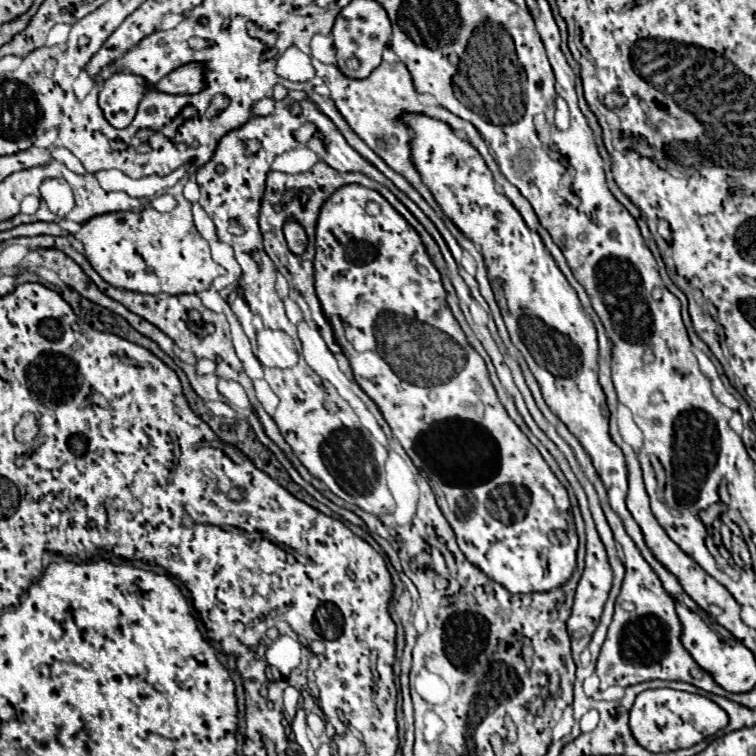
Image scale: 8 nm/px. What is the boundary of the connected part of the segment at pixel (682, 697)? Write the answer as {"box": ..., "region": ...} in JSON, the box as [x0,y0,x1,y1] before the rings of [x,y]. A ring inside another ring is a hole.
{"box":[630,689,728,753],"region":[[[674,689],[644,691],[636,697],[630,709],[630,731],[638,739],[638,743],[652,753],[692,747],[700,743],[700,739],[713,736],[718,730],[724,728],[726,723],[728,723],[726,713],[708,697],[674,691]]]}

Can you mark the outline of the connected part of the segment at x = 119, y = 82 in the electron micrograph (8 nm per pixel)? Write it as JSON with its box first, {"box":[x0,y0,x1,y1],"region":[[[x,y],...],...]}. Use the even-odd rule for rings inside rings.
{"box":[100,73,140,129],"region":[[[116,73],[100,89],[100,109],[112,127],[124,129],[132,123],[140,103],[140,77]]]}

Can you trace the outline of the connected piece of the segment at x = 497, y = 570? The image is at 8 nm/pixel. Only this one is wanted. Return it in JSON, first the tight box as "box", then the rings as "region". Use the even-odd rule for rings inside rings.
{"box":[314,185,578,595],"region":[[[362,185],[340,187],[324,201],[318,215],[314,279],[324,315],[328,319],[336,315],[342,319],[342,349],[350,359],[356,383],[378,405],[394,437],[428,479],[436,503],[454,529],[464,557],[514,595],[544,593],[564,585],[576,569],[578,549],[568,493],[550,471],[540,451],[528,441],[498,401],[486,363],[468,343],[454,319],[446,303],[440,273],[432,265],[414,227],[380,193]],[[422,351],[430,355],[422,357]]]}

